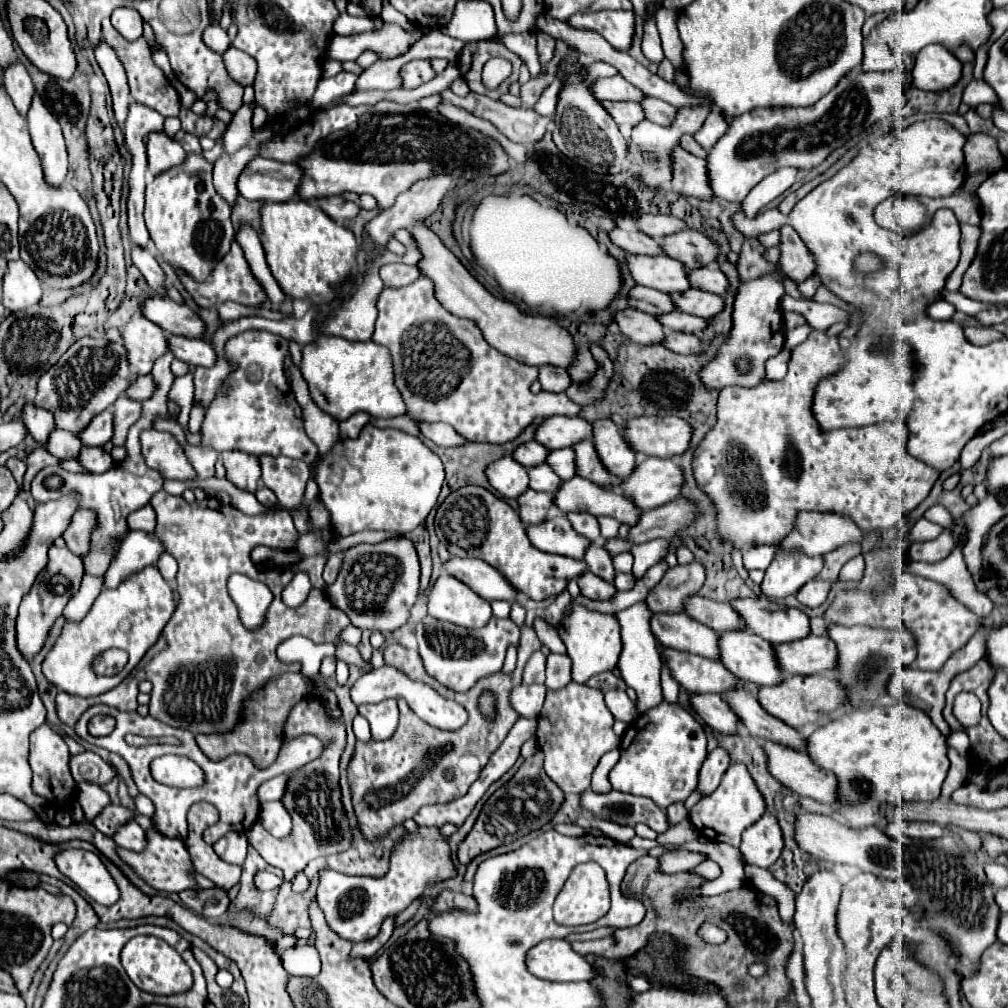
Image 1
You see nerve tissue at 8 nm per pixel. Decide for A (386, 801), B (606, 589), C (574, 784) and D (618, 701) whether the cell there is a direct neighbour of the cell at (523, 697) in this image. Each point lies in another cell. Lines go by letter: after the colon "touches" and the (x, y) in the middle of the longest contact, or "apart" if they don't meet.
A: touches (509, 700)
B: apart
C: touches (543, 702)
D: apart

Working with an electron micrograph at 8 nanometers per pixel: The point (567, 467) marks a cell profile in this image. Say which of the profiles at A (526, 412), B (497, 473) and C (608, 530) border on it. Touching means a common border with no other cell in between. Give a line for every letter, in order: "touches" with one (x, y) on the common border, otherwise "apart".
A: apart
B: apart
C: apart

